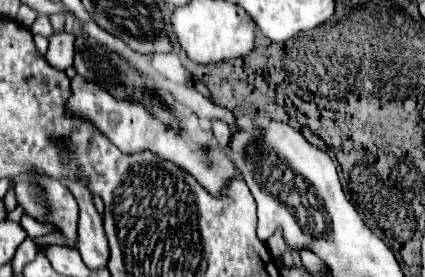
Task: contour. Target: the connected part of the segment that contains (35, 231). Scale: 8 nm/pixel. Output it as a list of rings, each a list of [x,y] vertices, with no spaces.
[[[26,214],[22,216],[20,223],[24,230],[26,230],[27,235],[32,238],[41,237],[57,230],[55,224],[50,222],[41,223]]]

